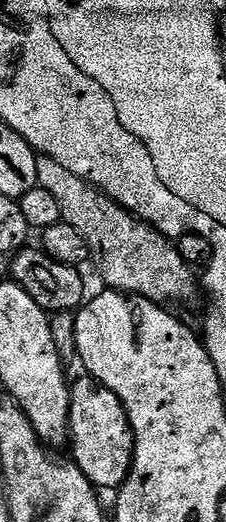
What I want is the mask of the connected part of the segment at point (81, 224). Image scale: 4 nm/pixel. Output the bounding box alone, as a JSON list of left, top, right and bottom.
[37,157,197,305]

